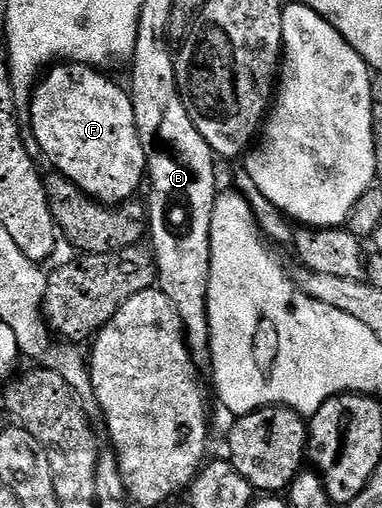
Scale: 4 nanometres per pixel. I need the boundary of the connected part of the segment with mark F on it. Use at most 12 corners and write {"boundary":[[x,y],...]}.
{"boundary":[[56,63],[30,93],[58,175],[114,206],[142,184],[128,89]]}

